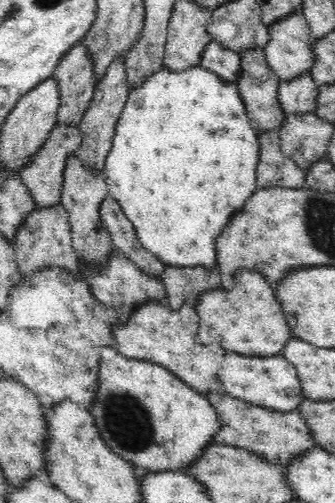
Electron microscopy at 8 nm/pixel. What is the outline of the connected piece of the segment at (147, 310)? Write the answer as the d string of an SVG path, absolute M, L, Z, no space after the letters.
M189 297L186 300L177 310L159 303L157 299L140 304L126 323L121 320L113 326L112 337L115 338L116 349L129 358L152 361L165 367L205 397L225 394L219 383L219 371L227 350L218 343L204 345L196 339L199 317L192 300Z

